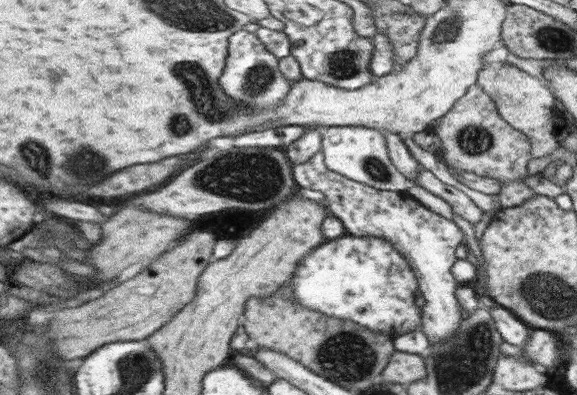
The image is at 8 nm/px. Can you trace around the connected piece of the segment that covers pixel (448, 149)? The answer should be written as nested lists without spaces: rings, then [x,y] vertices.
[[[487,96],[458,98],[453,108],[434,122],[434,130],[431,133],[439,138],[439,157],[447,167],[471,172],[481,178],[499,180],[501,190],[497,198],[501,208],[521,205],[536,196],[531,188],[523,184],[523,178],[527,178],[525,166],[529,162],[530,142],[525,135],[514,130],[514,127],[499,116],[493,102]]]

